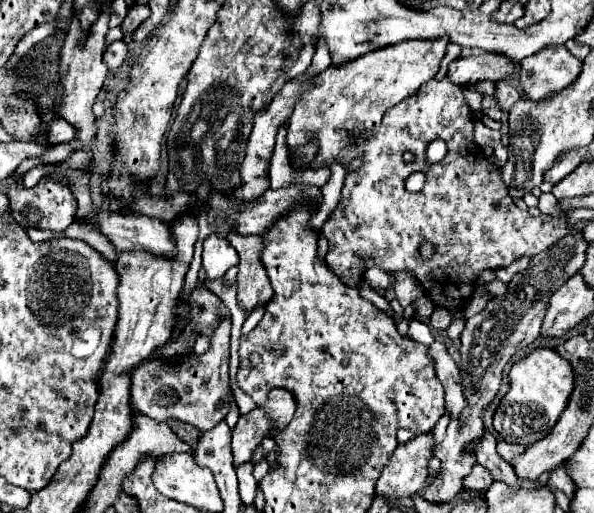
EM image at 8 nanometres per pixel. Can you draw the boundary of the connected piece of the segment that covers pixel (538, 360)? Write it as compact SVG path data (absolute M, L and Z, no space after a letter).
M533 348L527 356L517 360L509 370L509 392L493 416L493 428L505 442L529 446L545 438L555 426L573 390L573 368L551 348Z

